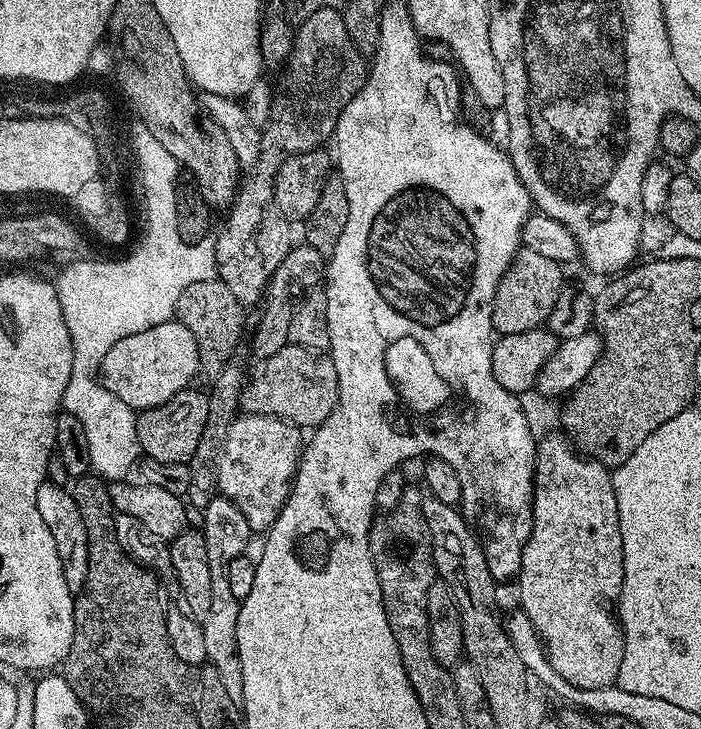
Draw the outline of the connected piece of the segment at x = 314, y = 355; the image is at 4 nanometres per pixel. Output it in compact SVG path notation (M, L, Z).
M288 343L263 361L261 368L264 369L253 380L251 377L240 393L240 406L245 413L277 416L304 430L314 430L330 418L338 402L338 370L334 370L331 355Z

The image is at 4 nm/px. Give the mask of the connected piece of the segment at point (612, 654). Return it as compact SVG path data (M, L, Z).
M540 436L536 446L536 474L532 482L532 529L530 538L522 550L522 566L518 577L520 584L519 607L534 622L541 640L544 642L544 650L550 666L566 678L575 688L582 690L598 690L602 686L616 684L618 670L622 666L622 654L624 653L624 634L620 630L620 621L614 615L614 601L619 597L620 587L624 584L624 555L622 554L622 534L619 530L618 503L615 502L614 486L612 485L612 472L605 468L597 460L589 460L587 456L581 456L573 448L567 436Z

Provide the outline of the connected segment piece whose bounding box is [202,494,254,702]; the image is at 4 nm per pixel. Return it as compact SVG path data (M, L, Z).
M217 495L202 510L204 516L204 541L210 558L210 614L202 622L202 639L206 645L206 661L218 669L218 675L226 686L227 693L234 702L242 702L242 662L238 658L238 614L240 601L234 598L230 586L226 582L226 570L236 556L245 555L249 551L248 539L254 536L251 526L242 515L242 510L234 506L226 497Z

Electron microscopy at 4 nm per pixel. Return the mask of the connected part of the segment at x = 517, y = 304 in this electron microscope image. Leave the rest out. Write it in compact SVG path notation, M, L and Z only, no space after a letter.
M521 247L515 258L498 282L498 290L492 303L493 333L522 334L522 330L534 330L547 325L550 310L554 310L554 302L558 302L558 294L566 282L565 270L558 261L551 261L533 250Z

